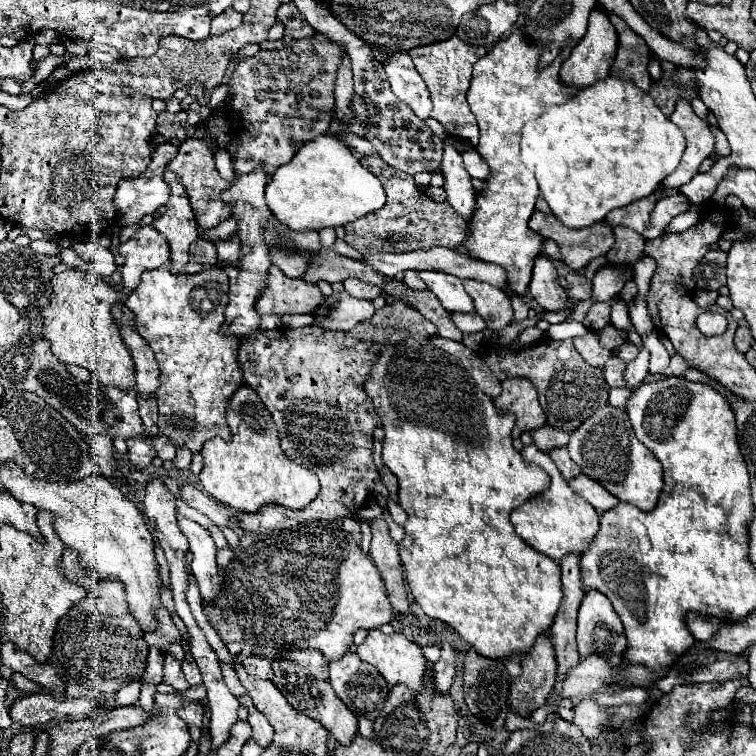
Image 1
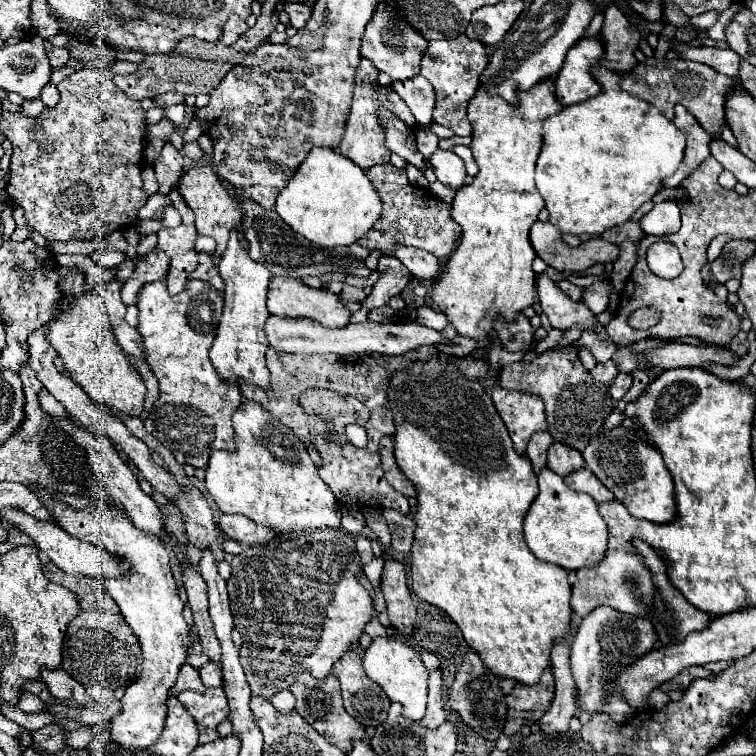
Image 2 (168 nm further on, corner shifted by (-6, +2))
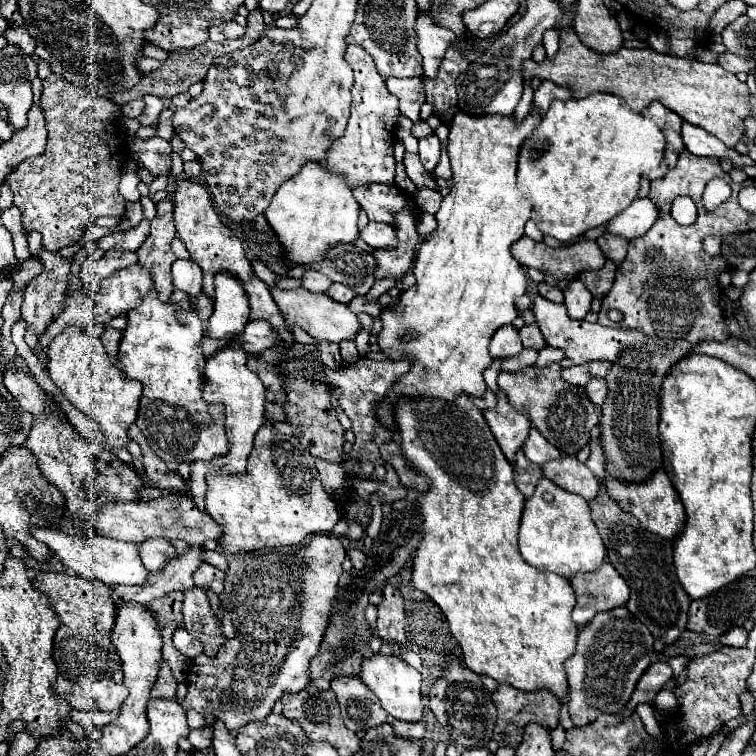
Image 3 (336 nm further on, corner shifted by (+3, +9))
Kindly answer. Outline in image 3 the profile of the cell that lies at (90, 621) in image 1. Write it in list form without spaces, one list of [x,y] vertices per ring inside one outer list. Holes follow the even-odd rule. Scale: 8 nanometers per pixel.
[[[43,570],[37,572],[31,584],[35,584],[35,590],[49,596],[49,606],[59,616],[59,628],[53,638],[53,660],[59,674],[73,682],[77,682],[79,678],[113,676],[119,656],[115,652],[115,646],[111,644],[111,632],[117,618],[111,590],[105,584],[99,584],[99,580],[85,580]]]

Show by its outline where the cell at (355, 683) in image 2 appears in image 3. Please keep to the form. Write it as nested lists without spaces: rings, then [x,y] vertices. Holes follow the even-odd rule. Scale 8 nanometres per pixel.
[[[335,678],[331,690],[337,696],[345,726],[363,734],[373,726],[389,722],[389,714],[381,708],[379,698],[361,682],[361,678]]]

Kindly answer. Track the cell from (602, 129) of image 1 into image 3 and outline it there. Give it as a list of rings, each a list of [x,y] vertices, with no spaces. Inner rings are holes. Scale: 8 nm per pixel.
[[[593,92],[583,100],[555,100],[541,124],[523,140],[517,160],[517,188],[531,204],[531,220],[545,236],[569,242],[591,228],[607,224],[623,212],[639,192],[641,172],[661,164],[665,152],[665,136],[655,122],[627,108],[617,96]]]

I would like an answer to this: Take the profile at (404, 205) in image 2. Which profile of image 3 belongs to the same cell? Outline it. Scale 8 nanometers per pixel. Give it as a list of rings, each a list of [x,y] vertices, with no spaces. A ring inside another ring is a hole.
[[[385,184],[359,186],[353,190],[353,196],[359,202],[359,206],[367,212],[369,220],[389,224],[393,224],[393,214],[409,202],[409,196],[405,196],[403,190]]]

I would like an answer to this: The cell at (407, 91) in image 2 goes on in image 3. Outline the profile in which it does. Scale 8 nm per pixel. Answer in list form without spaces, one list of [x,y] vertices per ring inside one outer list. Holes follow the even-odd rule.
[[[387,78],[387,90],[399,98],[399,110],[411,122],[419,120],[419,108],[425,102],[425,88],[421,78]]]

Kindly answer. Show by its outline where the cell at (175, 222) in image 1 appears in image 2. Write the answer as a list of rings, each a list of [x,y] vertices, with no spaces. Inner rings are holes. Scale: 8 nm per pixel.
[[[172,189],[168,197],[172,199],[172,205],[178,209],[182,217],[182,225],[176,229],[160,229],[156,247],[166,251],[170,257],[170,269],[166,277],[168,291],[180,293],[184,289],[186,279],[198,265],[198,253],[194,251],[198,231],[194,225],[194,219],[196,219],[194,211],[184,203],[182,195],[176,189]]]

